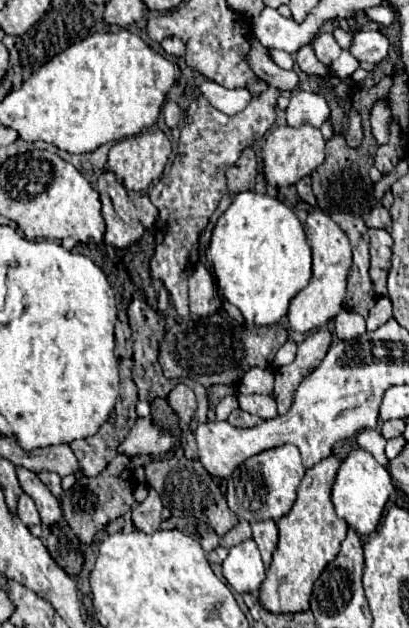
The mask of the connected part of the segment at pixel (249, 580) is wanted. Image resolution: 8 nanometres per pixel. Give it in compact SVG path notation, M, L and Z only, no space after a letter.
M249 538L229 550L229 556L223 560L223 576L239 594L259 590L265 580L265 566L255 540Z

